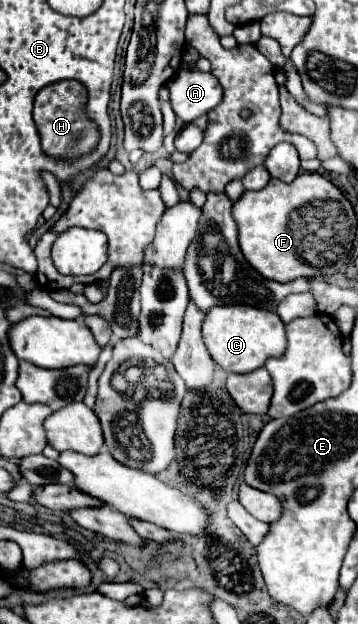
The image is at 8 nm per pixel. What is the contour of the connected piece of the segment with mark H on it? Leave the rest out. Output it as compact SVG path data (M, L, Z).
M56 81L42 88L34 99L34 121L42 137L42 149L54 157L78 157L88 153L98 143L98 129L84 113L86 101L78 97L87 95L87 89L78 81Z

